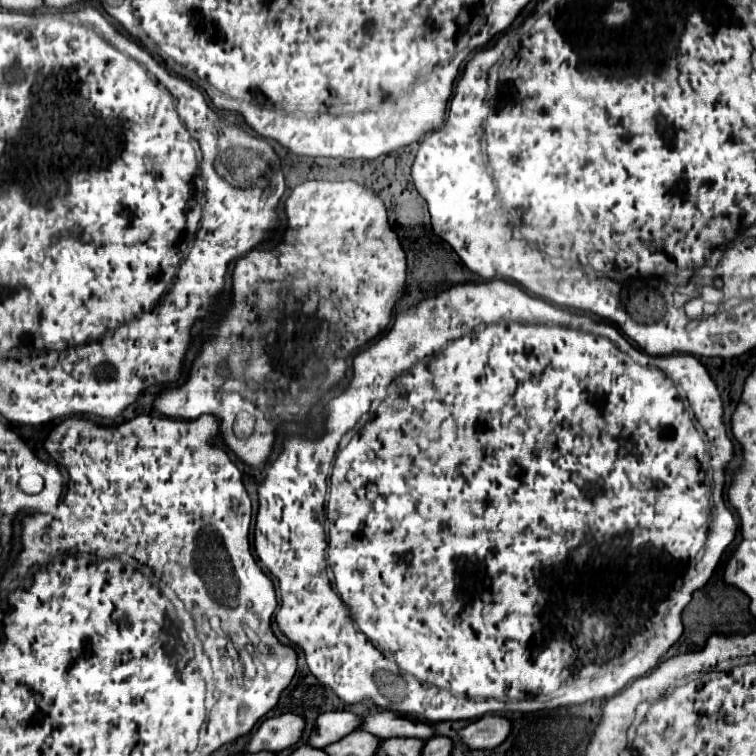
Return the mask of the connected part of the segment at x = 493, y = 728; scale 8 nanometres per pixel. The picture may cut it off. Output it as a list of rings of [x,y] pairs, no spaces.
[[[489,714],[489,716],[477,718],[459,734],[469,748],[495,748],[507,740],[511,730],[513,730],[511,720]]]

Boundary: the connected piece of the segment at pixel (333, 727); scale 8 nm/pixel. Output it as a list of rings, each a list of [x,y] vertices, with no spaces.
[[[325,712],[317,718],[317,728],[313,730],[309,744],[315,748],[327,748],[357,730],[361,730],[361,718],[353,712]]]

